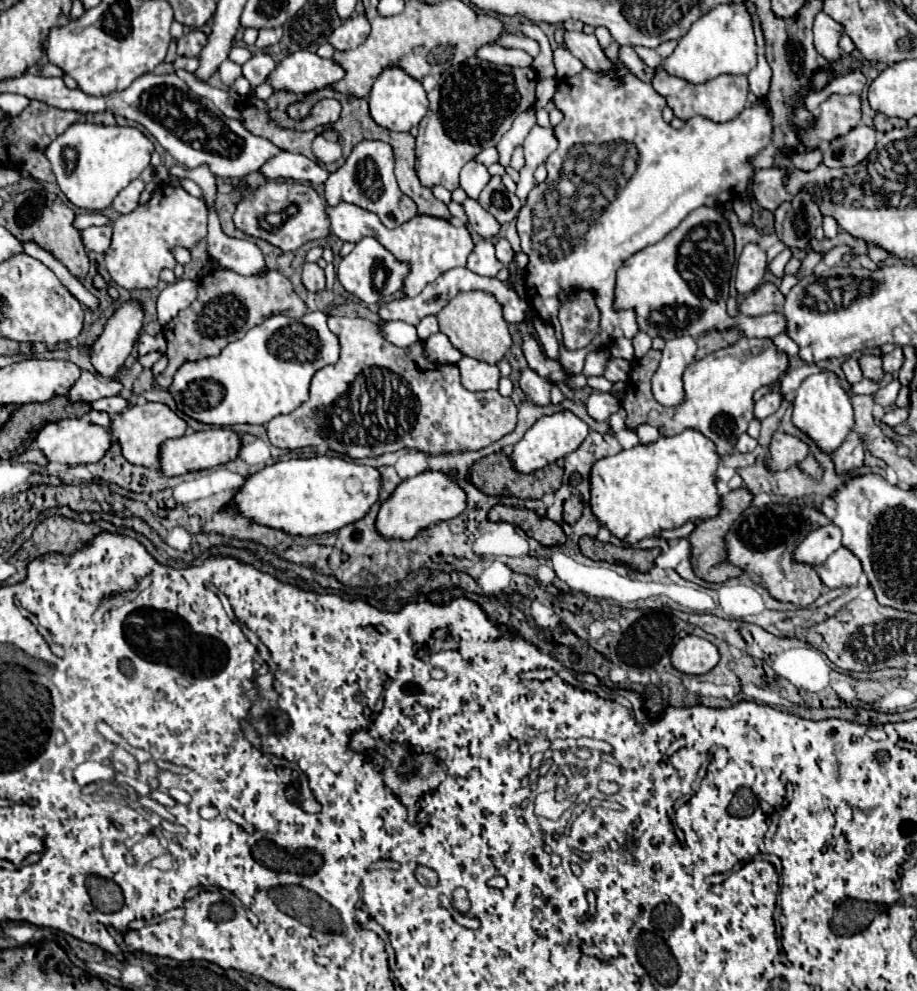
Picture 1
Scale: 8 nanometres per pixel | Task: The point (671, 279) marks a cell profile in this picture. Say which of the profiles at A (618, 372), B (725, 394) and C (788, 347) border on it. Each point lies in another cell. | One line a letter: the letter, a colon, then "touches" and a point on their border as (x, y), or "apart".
A: apart
B: touches (755, 337)
C: touches (778, 334)

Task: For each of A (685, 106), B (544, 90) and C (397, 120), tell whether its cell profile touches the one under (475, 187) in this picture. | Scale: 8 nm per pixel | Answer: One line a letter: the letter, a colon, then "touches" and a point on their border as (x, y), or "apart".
A: apart
B: apart
C: apart

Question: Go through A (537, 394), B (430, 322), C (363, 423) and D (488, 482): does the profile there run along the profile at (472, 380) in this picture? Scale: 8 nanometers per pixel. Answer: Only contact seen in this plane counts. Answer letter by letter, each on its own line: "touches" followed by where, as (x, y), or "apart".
A: apart
B: apart
C: touches (466, 388)
D: apart

